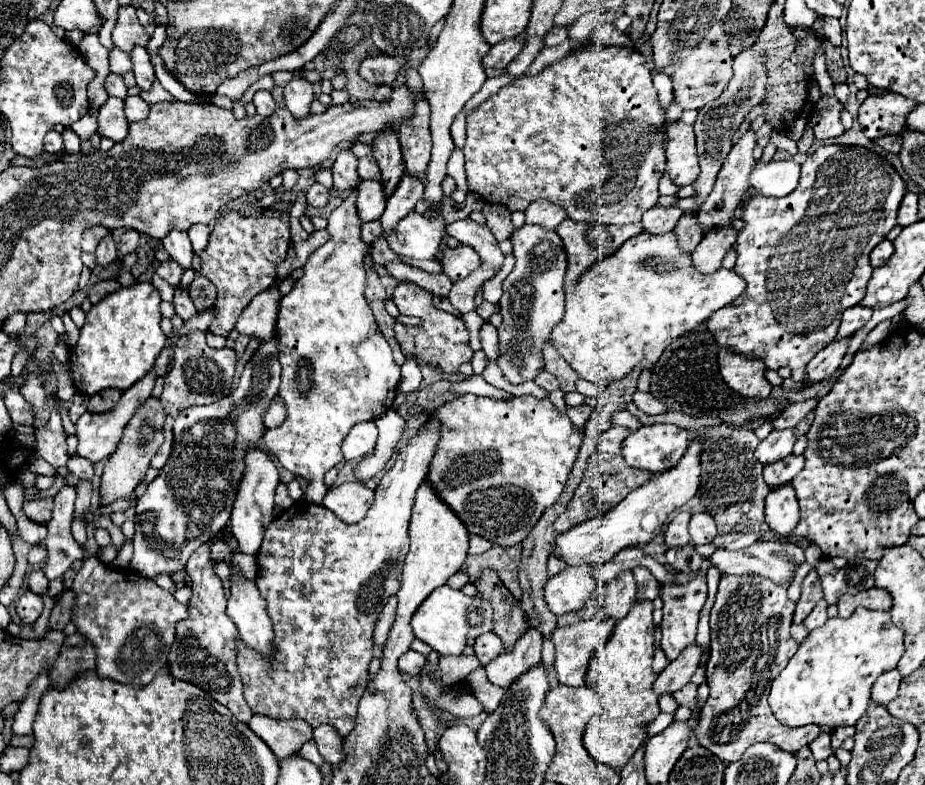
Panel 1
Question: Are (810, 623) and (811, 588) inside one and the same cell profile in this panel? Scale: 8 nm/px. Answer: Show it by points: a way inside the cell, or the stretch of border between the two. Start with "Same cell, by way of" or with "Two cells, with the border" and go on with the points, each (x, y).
Two cells, with the border (804, 623), (804, 620), (808, 617), (808, 614), (810, 614), (810, 612), (816, 607), (816, 604), (818, 604), (819, 601), (822, 601), (824, 599)

